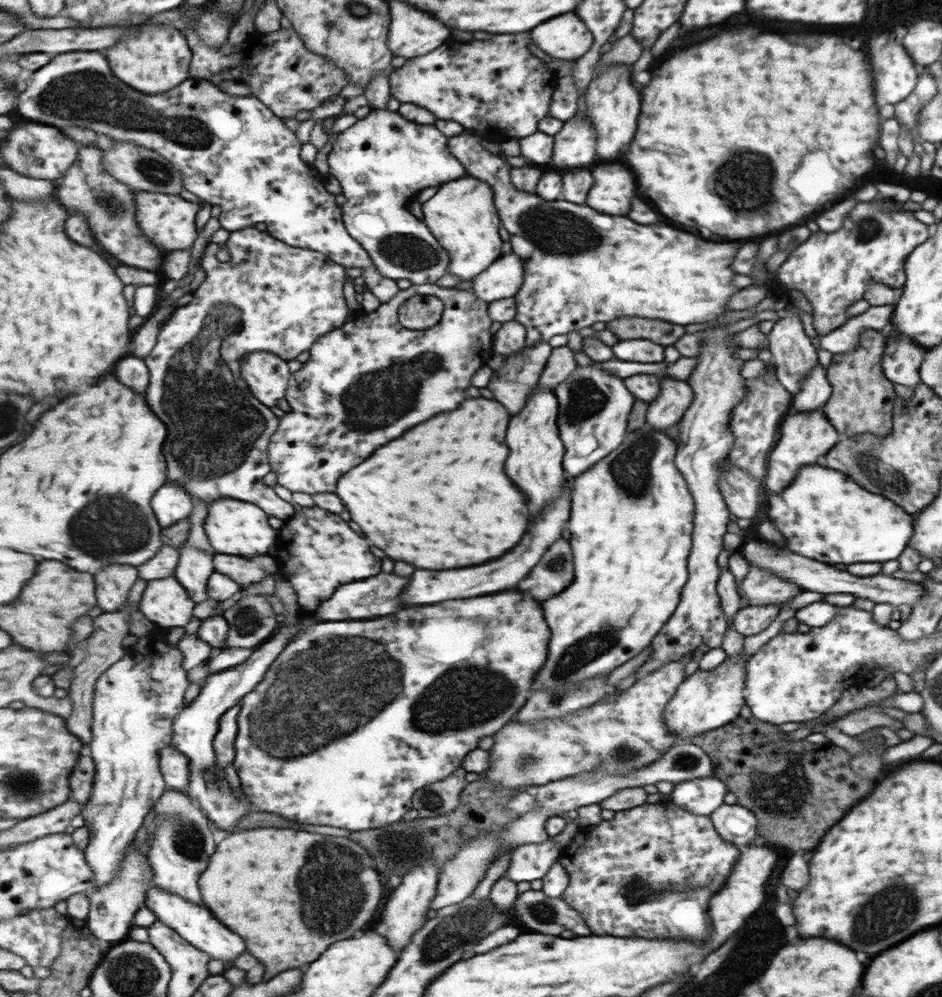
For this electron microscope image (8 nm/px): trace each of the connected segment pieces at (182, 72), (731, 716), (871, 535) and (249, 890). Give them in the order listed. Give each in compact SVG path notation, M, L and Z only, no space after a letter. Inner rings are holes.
M155 26L143 28L143 32L133 30L131 36L123 36L123 44L115 44L115 48L107 50L115 76L119 76L125 84L133 86L141 92L158 95L178 87L191 76L190 66L194 59L187 37L176 28Z
M743 648L737 654L726 655L725 660L713 670L697 670L681 682L673 699L662 711L663 724L670 733L675 733L681 742L689 742L690 737L724 727L738 719L739 711L744 704L743 686L745 665L748 656Z
M813 464L811 468L803 468L799 472L799 480L791 484L781 493L769 492L767 498L767 518L784 537L784 544L795 554L807 556L811 560L823 560L825 564L855 564L855 562L886 563L895 560L905 548L911 532L913 532L913 518L910 513L903 512L899 505L883 496L875 496L859 488L851 477L837 470L829 470L823 466Z
M257 828L257 830L247 830L247 832L239 832L239 834L231 834L229 838L225 838L215 856L211 858L211 864L207 868L207 872L202 874L199 879L200 889L204 898L204 904L209 906L215 916L219 916L219 920L223 920L223 924L227 924L233 932L241 934L247 940L247 950L257 956L265 966L267 966L267 976L265 980L271 980L271 976L277 976L289 968L301 968L303 964L309 964L313 960L319 960L319 956L335 942L339 940L347 940L347 938L355 938L357 932L365 926L369 926L369 922L375 918L375 912L383 900L383 882L381 882L381 874L376 867L374 857L369 854L368 848L363 848L361 844L349 838L335 838L335 836L323 836L321 834L311 834L311 832L297 832L291 828Z

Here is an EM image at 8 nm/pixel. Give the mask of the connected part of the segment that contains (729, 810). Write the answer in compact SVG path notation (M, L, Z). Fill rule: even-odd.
M721 803L709 816L718 835L725 841L731 841L731 844L746 847L757 838L757 821L744 806Z

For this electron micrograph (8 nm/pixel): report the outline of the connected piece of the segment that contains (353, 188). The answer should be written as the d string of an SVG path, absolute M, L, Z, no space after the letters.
M372 108L367 116L338 134L333 150L328 154L329 172L339 179L346 197L342 210L347 231L367 249L379 273L387 279L407 279L412 285L436 285L449 271L450 252L439 244L424 220L411 212L411 202L419 201L425 188L440 187L467 175L466 165L450 151L448 142L446 133L434 124L419 124L397 111Z

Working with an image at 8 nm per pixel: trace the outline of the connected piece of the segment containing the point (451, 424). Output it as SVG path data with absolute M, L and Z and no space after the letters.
M487 398L467 400L459 410L443 412L443 414L435 416L435 420L419 424L419 428L415 428L415 432L407 432L407 436L393 440L391 444L385 444L383 448L379 448L379 452L375 452L375 456L371 456L371 460L365 460L363 464L359 464L359 468L355 468L355 472L347 472L347 476L343 476L343 480L339 480L339 496L345 502L345 506L349 508L353 520L361 526L361 530L373 540L375 546L385 550L393 560L405 560L405 562L415 564L417 568L425 568L425 570L467 568L467 566L477 566L477 564L495 560L495 558L507 554L511 548L515 548L521 542L521 538L529 526L527 496L515 486L515 482L505 472L505 462L509 458L509 446L505 442L509 420L511 420L509 410L503 404L499 404L497 400L487 400Z

